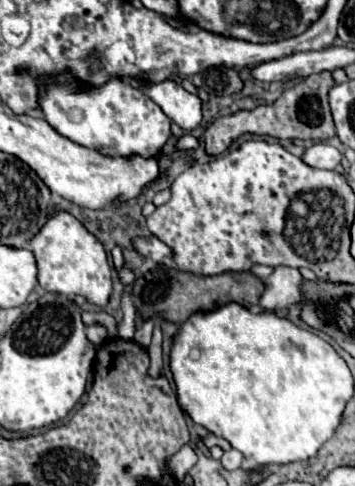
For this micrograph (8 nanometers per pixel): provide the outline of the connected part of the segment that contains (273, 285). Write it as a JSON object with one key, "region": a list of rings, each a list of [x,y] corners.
{"region":[[[275,267],[273,275],[265,279],[265,293],[261,295],[259,305],[265,311],[283,311],[301,301],[305,301],[305,295],[299,269]]]}

